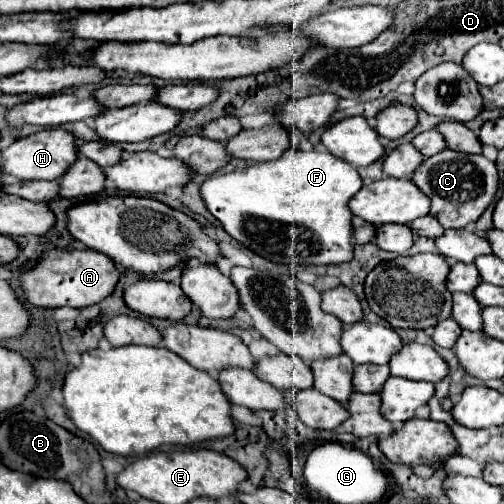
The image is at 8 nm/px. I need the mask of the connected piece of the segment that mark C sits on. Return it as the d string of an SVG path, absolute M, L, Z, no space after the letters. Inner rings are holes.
M445 150L427 158L411 180L431 198L431 214L443 228L465 228L467 224L477 222L493 202L499 188L499 174L493 162L481 154L465 154L455 150Z

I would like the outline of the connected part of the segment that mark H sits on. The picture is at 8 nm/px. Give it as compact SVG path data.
M51 128L51 130L41 130L37 134L31 134L27 138L19 138L13 142L9 148L1 152L3 156L3 172L11 174L19 180L59 180L63 172L79 158L75 146L75 136L69 130L63 128Z

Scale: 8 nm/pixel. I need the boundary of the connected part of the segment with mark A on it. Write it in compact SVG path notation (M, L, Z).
M49 250L43 254L43 260L37 264L37 268L21 276L21 290L27 302L33 306L85 308L107 298L115 290L119 276L121 268L109 256L97 250Z

